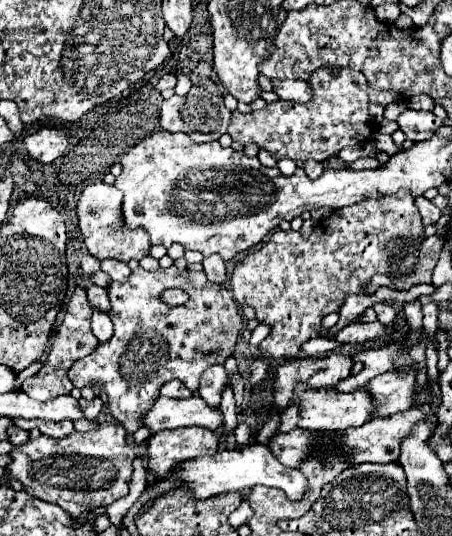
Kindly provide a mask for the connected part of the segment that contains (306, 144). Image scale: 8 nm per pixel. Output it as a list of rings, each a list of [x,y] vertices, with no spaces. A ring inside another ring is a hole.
[[[321,67],[307,81],[313,89],[313,97],[299,105],[287,101],[269,103],[261,111],[239,113],[231,111],[231,121],[227,133],[239,143],[255,143],[261,149],[267,149],[275,159],[289,157],[297,161],[325,161],[337,157],[345,147],[355,147],[369,141],[373,133],[373,119],[369,115],[369,97],[367,97],[367,79],[363,73],[353,71],[351,67]]]

